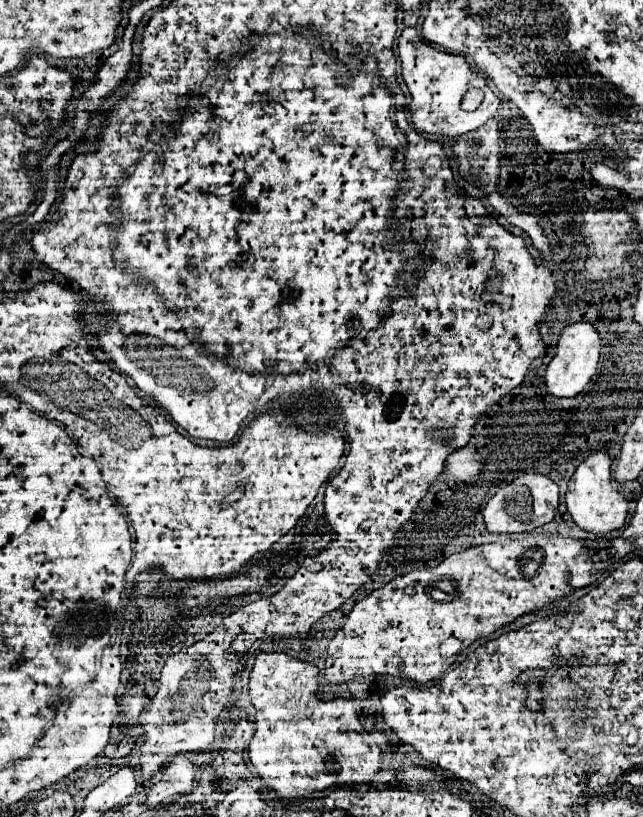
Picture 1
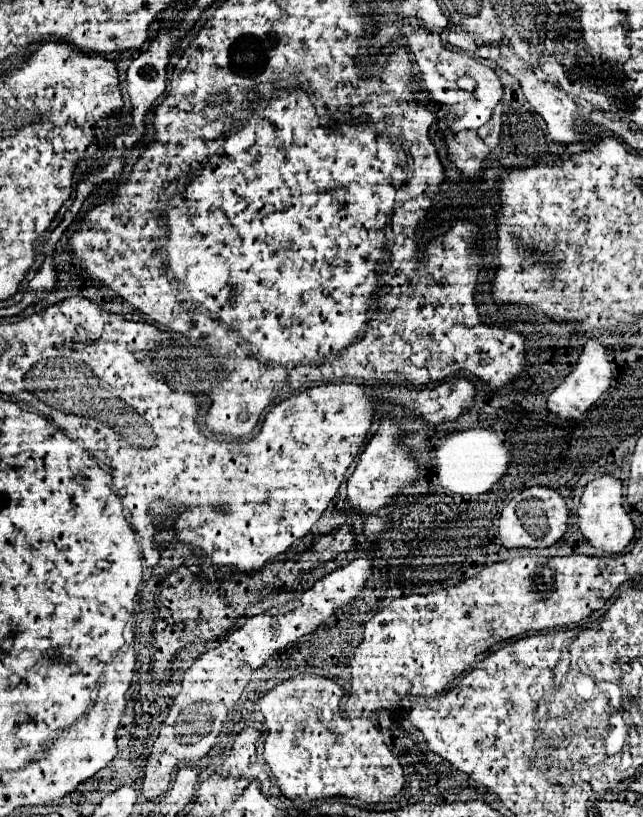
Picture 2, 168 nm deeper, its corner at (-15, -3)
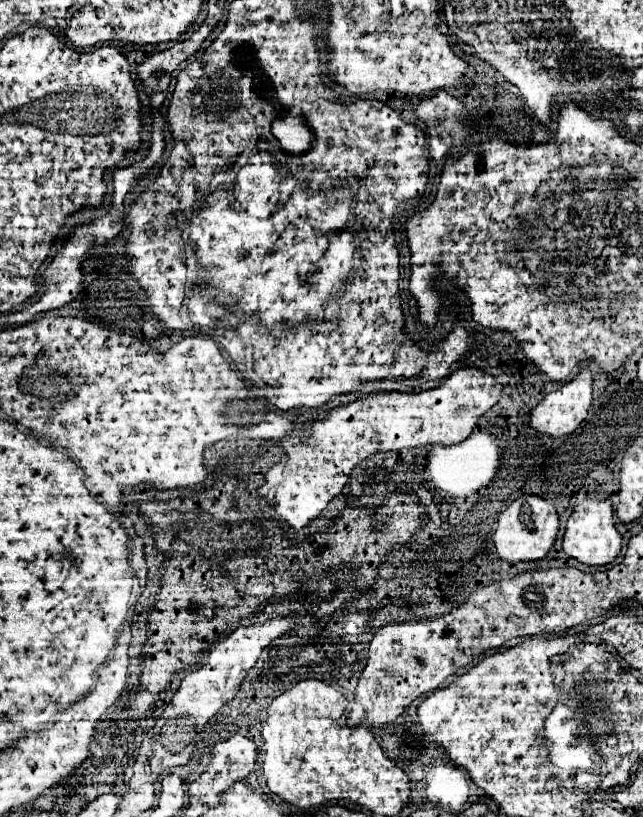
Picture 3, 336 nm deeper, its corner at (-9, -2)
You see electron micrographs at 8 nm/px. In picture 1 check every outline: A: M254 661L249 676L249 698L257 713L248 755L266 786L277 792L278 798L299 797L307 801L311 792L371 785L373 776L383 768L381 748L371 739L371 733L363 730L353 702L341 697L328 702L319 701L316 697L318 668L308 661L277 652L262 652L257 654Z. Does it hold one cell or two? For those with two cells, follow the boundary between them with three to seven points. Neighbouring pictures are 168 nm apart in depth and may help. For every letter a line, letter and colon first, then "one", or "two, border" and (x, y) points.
A: one

